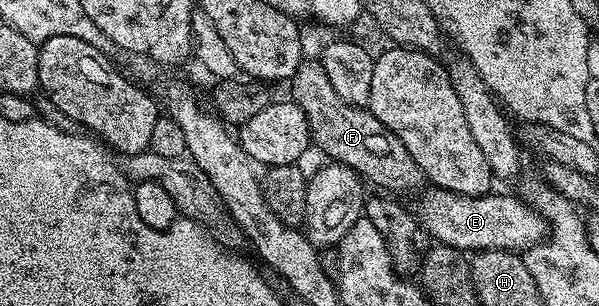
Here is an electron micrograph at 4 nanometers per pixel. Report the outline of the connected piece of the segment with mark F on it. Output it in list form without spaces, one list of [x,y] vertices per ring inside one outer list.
[[[302,59],[297,73],[293,75],[291,87],[293,103],[305,112],[312,143],[316,147],[318,144],[329,155],[326,157],[330,161],[354,168],[370,185],[378,184],[386,188],[381,190],[389,194],[401,194],[397,192],[405,192],[408,188],[423,184],[421,168],[415,158],[407,154],[407,146],[403,146],[403,142],[399,142],[399,138],[395,138],[395,134],[387,130],[387,126],[383,126],[383,122],[379,122],[379,118],[375,118],[368,107],[357,108],[354,104],[343,102],[343,98],[335,94],[320,59]]]

